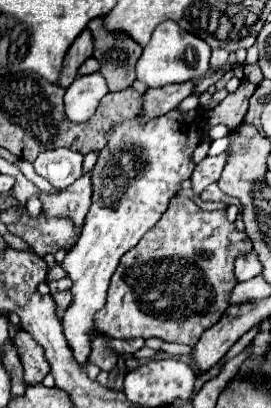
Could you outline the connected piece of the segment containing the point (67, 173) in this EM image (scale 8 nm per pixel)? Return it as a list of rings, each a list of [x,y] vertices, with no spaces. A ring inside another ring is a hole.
[[[56,148],[50,152],[42,152],[32,162],[32,166],[54,188],[62,190],[82,176],[82,160],[84,156],[80,152],[72,152],[68,148]]]

